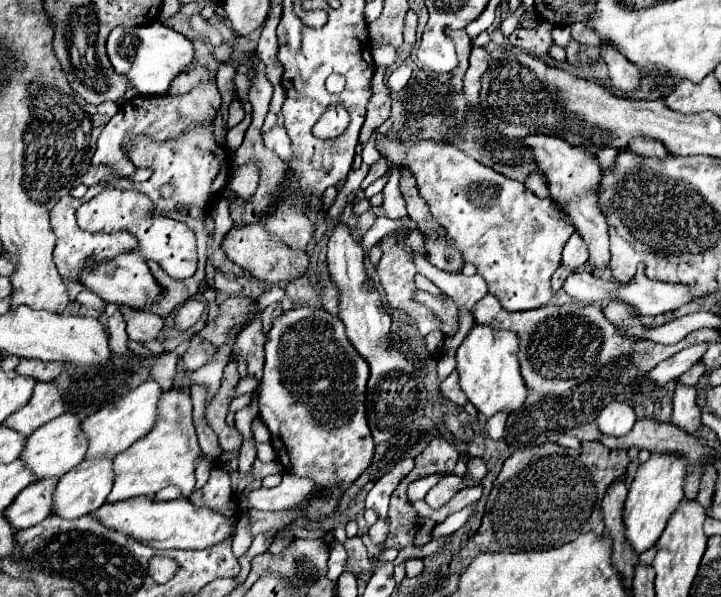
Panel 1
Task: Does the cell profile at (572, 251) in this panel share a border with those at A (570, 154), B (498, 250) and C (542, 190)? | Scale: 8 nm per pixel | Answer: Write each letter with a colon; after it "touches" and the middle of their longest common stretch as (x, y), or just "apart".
A: touches (585, 244)
B: touches (564, 246)
C: apart

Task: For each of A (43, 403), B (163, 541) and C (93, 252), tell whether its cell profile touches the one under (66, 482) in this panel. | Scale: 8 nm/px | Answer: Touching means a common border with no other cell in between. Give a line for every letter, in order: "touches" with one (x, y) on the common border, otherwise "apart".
A: apart
B: touches (98, 507)
C: apart

